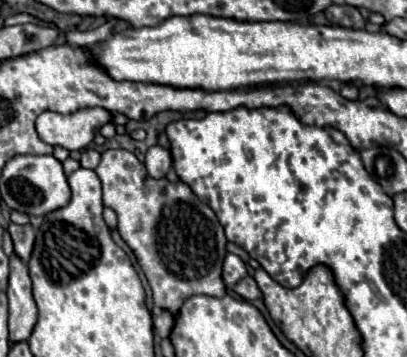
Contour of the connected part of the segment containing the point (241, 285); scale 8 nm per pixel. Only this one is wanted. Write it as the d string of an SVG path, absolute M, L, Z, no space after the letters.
M250 276L242 278L242 280L234 286L234 292L236 292L238 296L242 296L244 300L256 300L256 298L262 298L260 290L258 290L258 294L256 294L256 282L254 282L254 278L250 278Z

